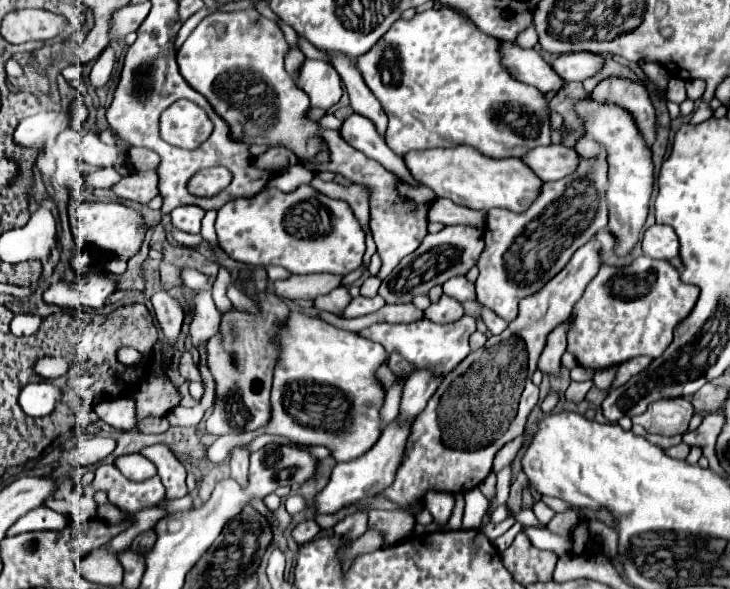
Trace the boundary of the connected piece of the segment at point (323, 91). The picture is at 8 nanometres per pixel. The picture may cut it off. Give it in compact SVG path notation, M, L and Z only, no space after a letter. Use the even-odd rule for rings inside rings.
M309 60L301 64L295 76L297 86L311 98L313 108L329 110L335 106L343 94L341 78L335 68L323 60Z

